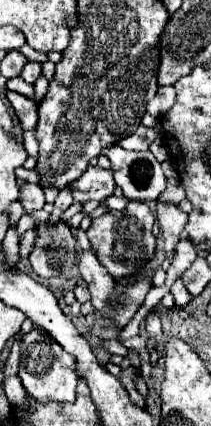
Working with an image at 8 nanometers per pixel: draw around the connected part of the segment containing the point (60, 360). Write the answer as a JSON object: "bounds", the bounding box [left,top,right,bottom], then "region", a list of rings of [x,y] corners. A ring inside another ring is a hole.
{"bounds":[18,331,78,403],"region":[[[30,331],[22,341],[22,359],[18,377],[22,379],[26,393],[32,399],[36,399],[36,403],[48,403],[48,401],[72,403],[76,399],[76,383],[78,383],[74,363],[76,359],[48,335],[44,335],[42,331]]]}

